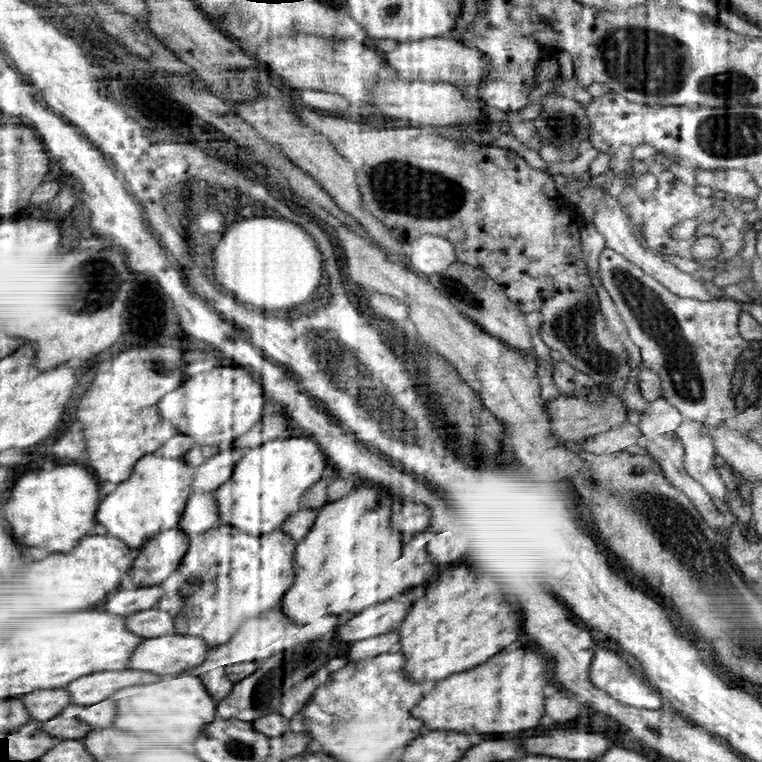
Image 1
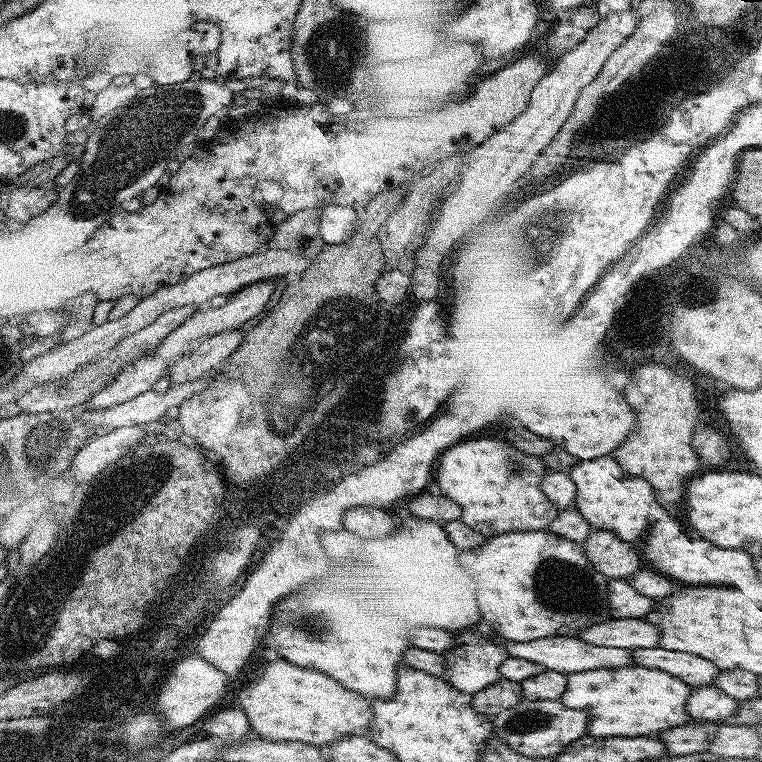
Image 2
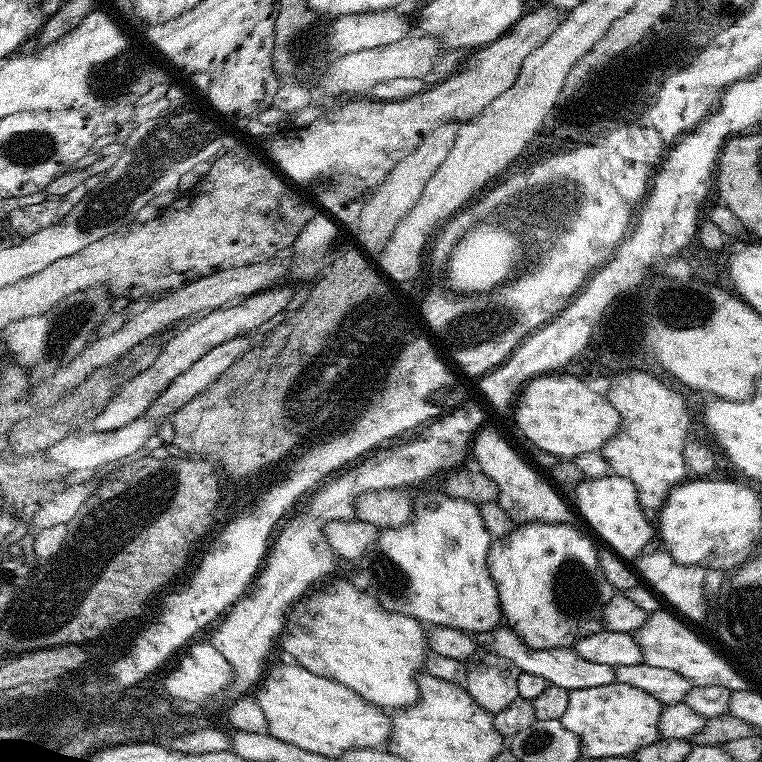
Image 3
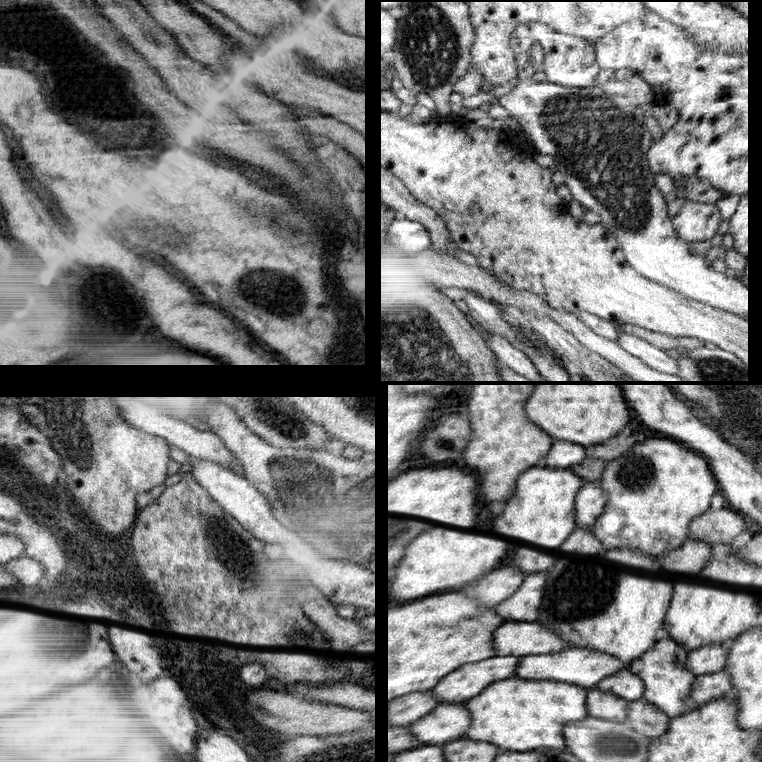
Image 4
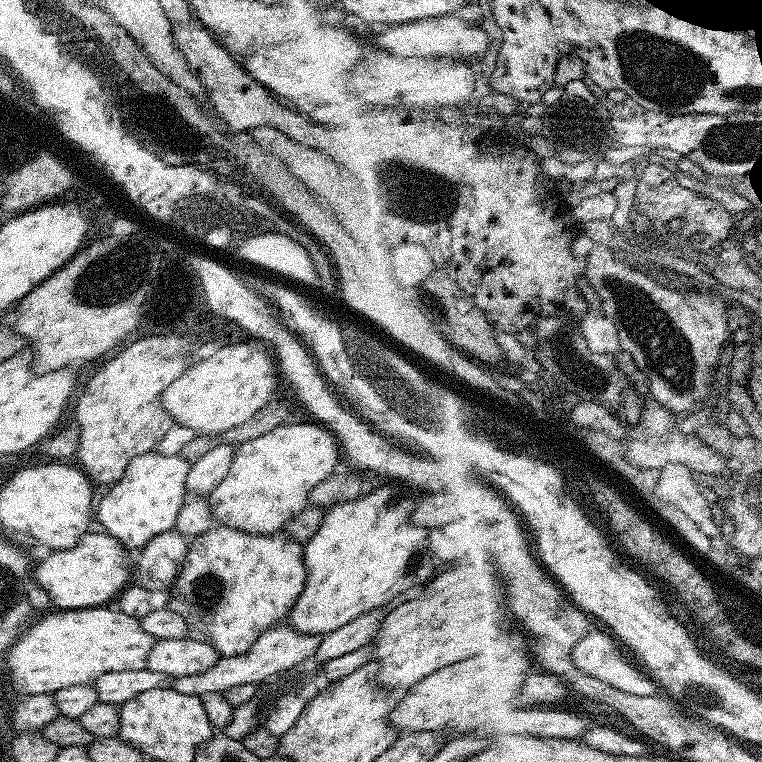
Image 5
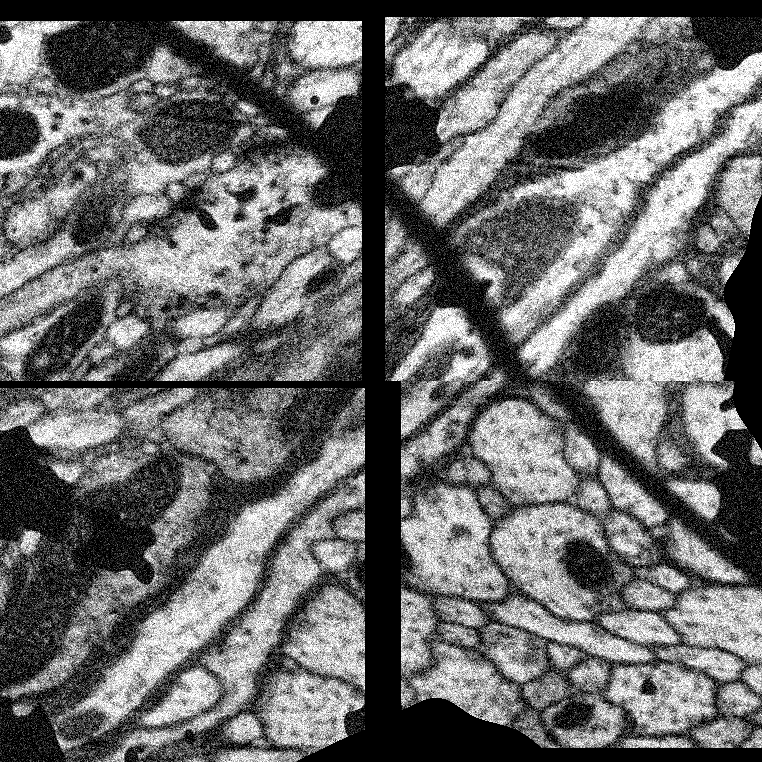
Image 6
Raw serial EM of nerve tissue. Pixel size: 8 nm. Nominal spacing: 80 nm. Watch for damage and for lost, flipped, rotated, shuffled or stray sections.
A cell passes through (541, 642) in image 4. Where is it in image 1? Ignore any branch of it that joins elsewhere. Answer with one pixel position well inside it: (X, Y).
(169, 654)

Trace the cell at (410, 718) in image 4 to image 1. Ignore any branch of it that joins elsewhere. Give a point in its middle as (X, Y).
(43, 706)

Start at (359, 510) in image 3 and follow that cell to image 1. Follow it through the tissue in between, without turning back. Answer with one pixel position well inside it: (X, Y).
(411, 519)

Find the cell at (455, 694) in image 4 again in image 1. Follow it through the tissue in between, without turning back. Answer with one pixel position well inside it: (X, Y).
(95, 690)

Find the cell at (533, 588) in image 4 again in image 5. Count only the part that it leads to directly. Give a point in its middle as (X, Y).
(168, 624)

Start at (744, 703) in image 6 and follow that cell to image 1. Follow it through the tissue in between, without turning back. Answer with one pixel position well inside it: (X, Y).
(101, 710)

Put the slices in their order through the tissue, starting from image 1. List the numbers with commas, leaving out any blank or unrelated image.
1, 5, 6, 3, 2, 4

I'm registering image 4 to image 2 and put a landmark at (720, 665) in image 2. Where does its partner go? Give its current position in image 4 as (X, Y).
(441, 678)

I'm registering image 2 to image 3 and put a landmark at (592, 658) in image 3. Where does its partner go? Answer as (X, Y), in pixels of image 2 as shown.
(589, 641)

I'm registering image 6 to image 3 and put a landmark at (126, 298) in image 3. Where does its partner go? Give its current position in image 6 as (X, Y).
(123, 317)

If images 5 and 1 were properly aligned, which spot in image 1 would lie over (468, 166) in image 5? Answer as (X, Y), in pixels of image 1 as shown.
(464, 168)

